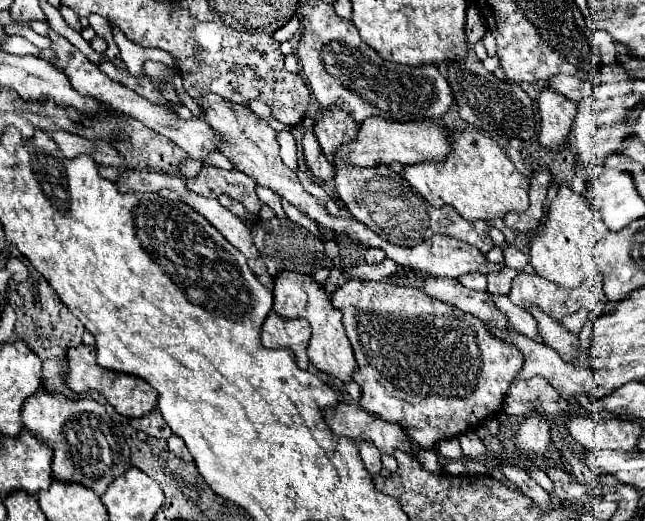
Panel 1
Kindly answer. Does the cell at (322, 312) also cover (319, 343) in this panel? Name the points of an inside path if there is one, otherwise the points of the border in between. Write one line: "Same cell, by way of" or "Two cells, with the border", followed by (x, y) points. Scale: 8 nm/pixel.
Same cell, by way of (316, 328)

